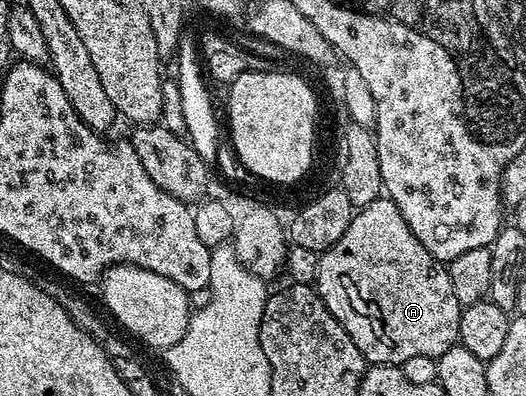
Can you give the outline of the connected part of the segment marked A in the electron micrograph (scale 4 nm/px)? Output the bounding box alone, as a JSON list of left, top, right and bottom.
[313,197,461,365]

